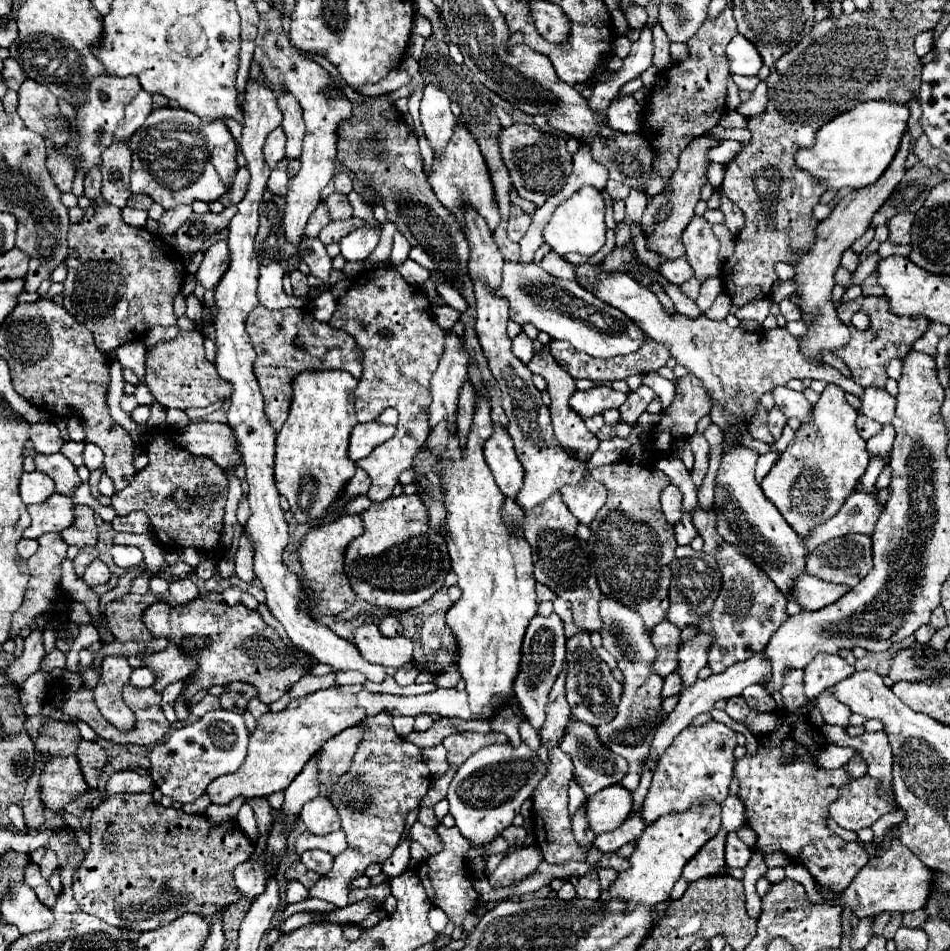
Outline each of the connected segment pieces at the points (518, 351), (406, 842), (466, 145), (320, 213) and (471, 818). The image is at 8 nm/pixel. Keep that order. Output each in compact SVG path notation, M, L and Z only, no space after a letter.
M521 331L517 337L513 337L513 353L517 355L517 359L521 359L525 365L531 361L533 357L533 341Z
M407 835L405 839L401 839L401 843L399 843L397 849L393 851L393 855L383 863L383 873L387 873L389 879L401 875L401 873L407 869L407 863L409 863L409 853L407 853L407 849L409 849L409 845L411 845L411 837Z
M461 121L455 123L453 127L453 135L447 143L447 147L441 153L433 155L433 165L429 171L429 185L433 189L433 193L437 195L437 199L457 217L459 223L463 223L463 201L467 201L467 205L475 207L489 223L489 229L495 231L495 227L499 225L501 217L499 217L499 209L495 203L495 193L493 193L493 185L491 185L491 177L487 173L487 165L485 159L479 151L479 145L475 143L473 135L469 133L469 129L465 129L461 125Z
M321 203L321 205L313 211L313 215L309 217L309 223L307 223L307 229L305 229L305 237L317 237L319 231L321 231L329 221L331 221L329 211L327 211L327 207Z
M521 741L521 745L517 749L513 749L513 745L487 745L485 749L479 749L477 753L473 753L455 773L453 781L449 783L449 793L447 793L447 801L449 801L449 813L455 817L455 825L461 831L463 837L467 837L467 841L471 843L471 847L483 847L489 845L495 837L501 835L503 829L507 829L515 815L519 813L521 805L525 799L529 799L537 787L537 783L547 775L547 767L543 765L543 761L537 761L537 755Z

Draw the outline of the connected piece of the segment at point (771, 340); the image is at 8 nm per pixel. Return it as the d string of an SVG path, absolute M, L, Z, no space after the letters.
M577 265L577 275L595 279L595 295L621 309L629 319L633 319L645 335L655 339L657 343L665 343L671 347L671 355L685 365L695 377L699 377L713 401L719 401L725 411L731 415L745 419L755 413L755 405L759 397L767 391L773 391L779 385L785 385L791 379L823 379L827 383L841 385L847 393L859 395L863 389L849 377L843 377L831 365L817 365L805 361L801 357L797 337L787 329L759 329L759 331L741 331L731 329L725 321L711 321L707 317L689 319L679 313L667 315L649 289L643 289L637 281L633 281L625 273L603 273L599 265Z

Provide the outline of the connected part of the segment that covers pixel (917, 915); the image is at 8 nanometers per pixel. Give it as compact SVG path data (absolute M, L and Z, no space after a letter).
M911 911L903 915L903 925L911 929L921 929L925 925L925 919L927 919L925 911Z

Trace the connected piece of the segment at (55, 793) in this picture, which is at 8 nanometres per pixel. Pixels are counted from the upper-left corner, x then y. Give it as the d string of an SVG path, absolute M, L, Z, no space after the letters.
M47 757L47 765L45 771L41 775L41 797L45 801L45 805L51 811L63 811L71 801L75 801L81 793L89 791L85 779L81 777L81 769L77 765L77 757Z

